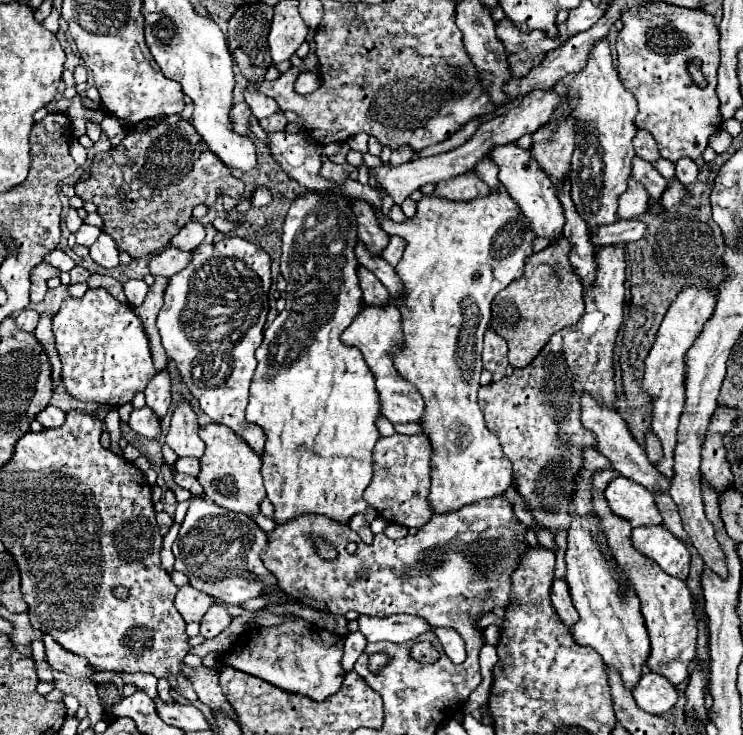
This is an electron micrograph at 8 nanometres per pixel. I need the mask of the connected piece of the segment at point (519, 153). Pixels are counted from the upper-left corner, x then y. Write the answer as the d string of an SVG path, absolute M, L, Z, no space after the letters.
M512 143L496 147L492 151L492 159L500 167L500 175L498 175L500 183L508 189L510 197L518 203L524 217L530 221L530 227L536 233L536 237L538 239L548 239L550 245L556 243L562 237L566 219L564 219L564 211L560 207L560 199L556 195L556 189L552 187L550 179L544 175L544 171L540 167L536 167L538 163L530 157L530 153L526 149L520 149Z

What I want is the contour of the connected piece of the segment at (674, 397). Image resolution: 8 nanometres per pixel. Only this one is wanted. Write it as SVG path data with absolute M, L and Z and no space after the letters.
M686 287L682 293L674 299L670 309L664 315L664 321L658 329L656 341L646 357L646 373L644 373L644 391L648 391L654 397L654 419L652 419L652 431L658 435L658 439L664 445L664 459L656 465L660 473L672 477L672 455L676 445L676 427L678 419L684 407L684 353L692 343L698 339L700 331L704 329L704 323L712 317L716 305L716 297L708 293L706 289Z

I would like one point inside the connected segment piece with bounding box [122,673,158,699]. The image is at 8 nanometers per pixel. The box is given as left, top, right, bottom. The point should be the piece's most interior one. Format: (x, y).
(147, 683)

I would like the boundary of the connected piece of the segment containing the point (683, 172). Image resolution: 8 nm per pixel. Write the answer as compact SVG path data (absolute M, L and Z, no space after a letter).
M680 159L676 163L676 179L680 179L684 185L692 185L698 177L698 167L692 159Z

